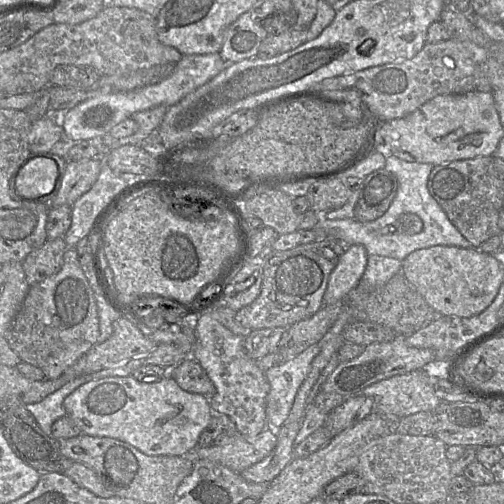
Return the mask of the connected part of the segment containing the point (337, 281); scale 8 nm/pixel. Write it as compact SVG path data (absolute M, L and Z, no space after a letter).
M347 246L336 267L330 274L328 286L323 297L323 305L335 304L343 300L359 284L368 262L364 246Z

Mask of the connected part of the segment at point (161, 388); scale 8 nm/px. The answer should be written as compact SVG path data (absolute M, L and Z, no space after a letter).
M169 375L156 382L141 382L132 376L91 380L65 398L64 409L82 434L121 440L148 456L192 455L198 447L200 435L210 424L214 414L209 397L183 390Z

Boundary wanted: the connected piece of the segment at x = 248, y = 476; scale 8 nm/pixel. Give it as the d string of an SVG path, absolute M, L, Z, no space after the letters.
M286 420L285 424L281 428L276 429L278 441L274 450L260 462L253 464L252 466L242 471L240 475L250 482L270 483L294 458L295 439L300 428L301 421L287 422Z

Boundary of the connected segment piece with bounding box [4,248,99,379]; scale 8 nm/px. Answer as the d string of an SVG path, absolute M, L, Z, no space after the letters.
M68 248L65 251L62 267L56 274L30 285L20 310L4 335L10 348L20 356L22 361L40 368L46 375L46 379L57 379L64 374L97 343L98 336L97 304L93 291L78 261L75 248Z

